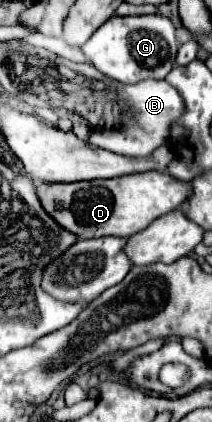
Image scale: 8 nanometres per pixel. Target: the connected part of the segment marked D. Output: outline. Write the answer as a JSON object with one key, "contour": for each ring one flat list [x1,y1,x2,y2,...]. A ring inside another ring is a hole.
{"contour":[[148,171,80,183,38,183,36,193,44,211,48,211,48,215,52,215,60,227,72,231,78,239,98,239,108,235,130,237,144,231,160,215,178,209,188,199,190,187,168,173]]}

